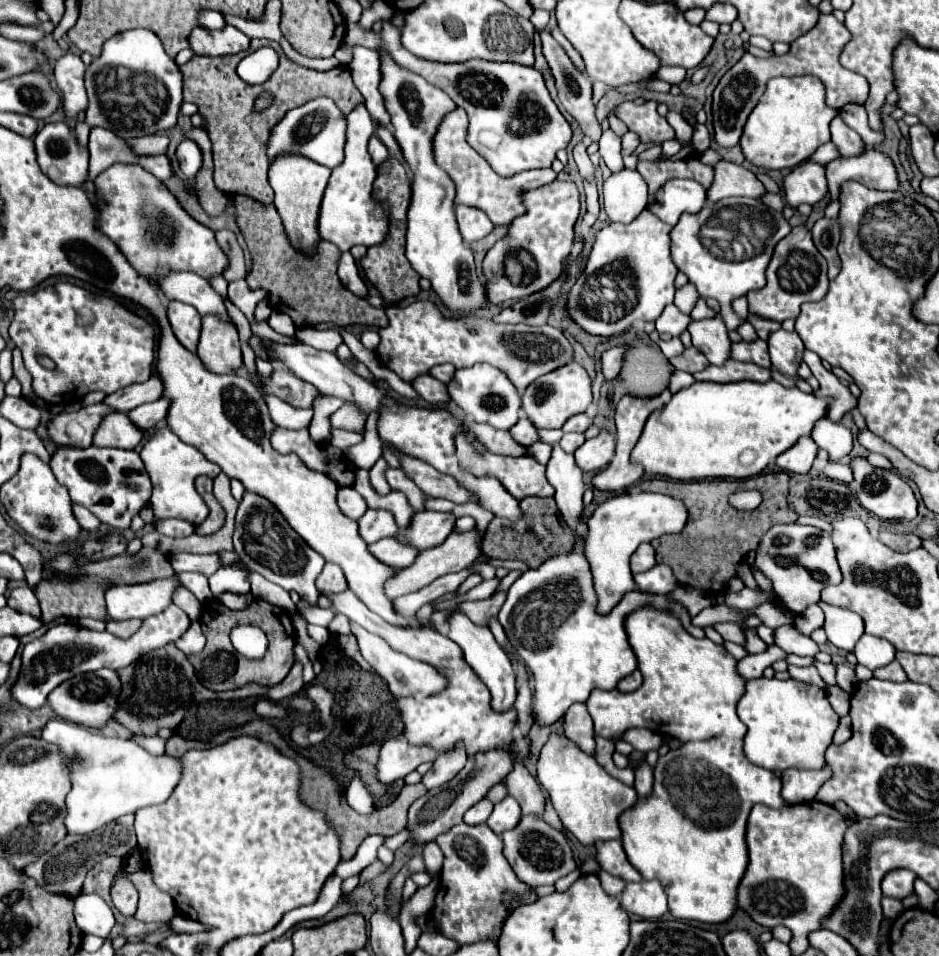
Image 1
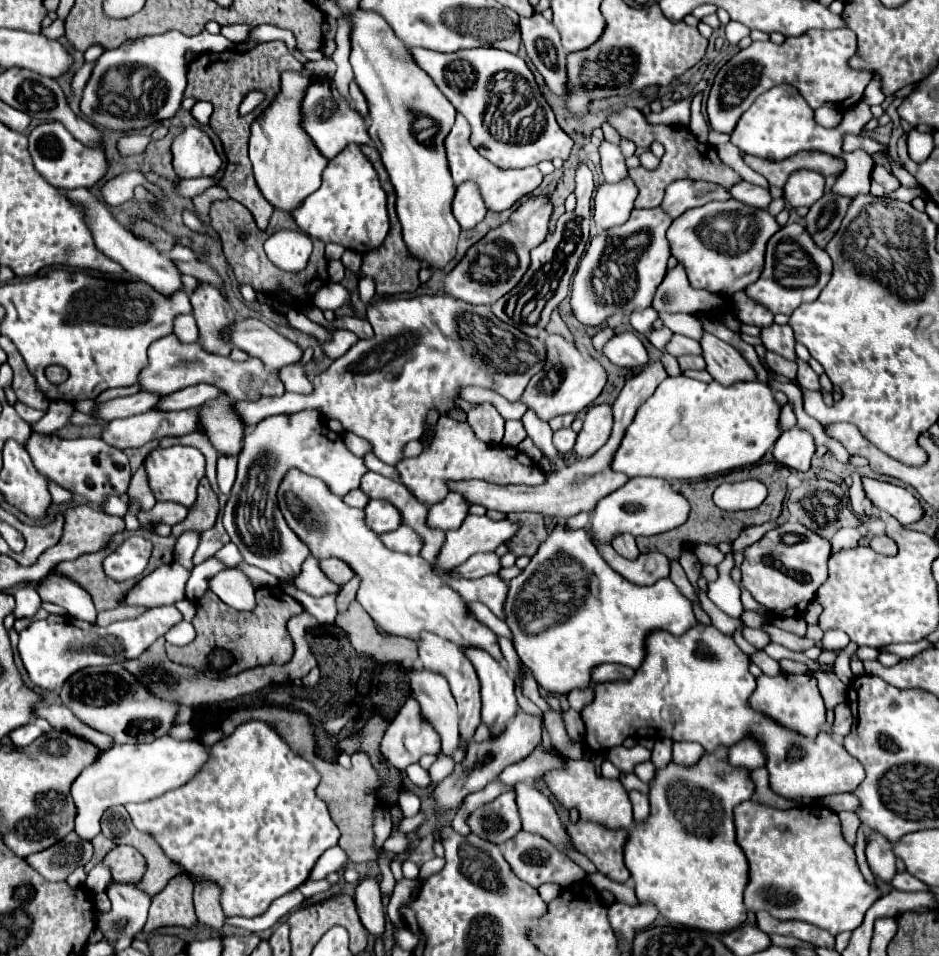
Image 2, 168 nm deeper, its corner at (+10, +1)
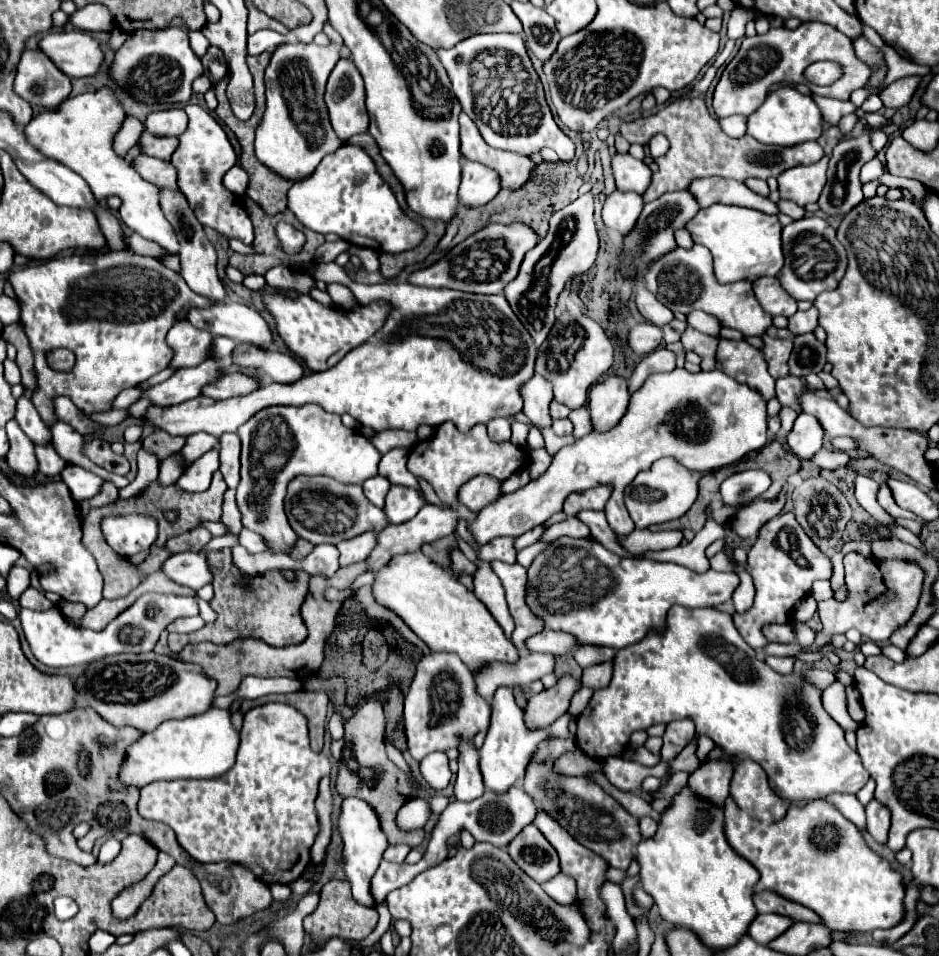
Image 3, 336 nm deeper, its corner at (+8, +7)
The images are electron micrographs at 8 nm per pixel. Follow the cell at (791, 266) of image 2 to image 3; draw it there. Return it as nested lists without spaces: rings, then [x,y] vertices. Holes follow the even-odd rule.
[[[810,215],[806,219],[794,221],[782,231],[782,245],[786,265],[780,271],[778,279],[784,283],[782,287],[798,301],[814,301],[816,295],[828,289],[836,289],[840,279],[844,277],[848,259],[844,245],[836,239],[836,231],[828,225],[826,219],[818,215]]]

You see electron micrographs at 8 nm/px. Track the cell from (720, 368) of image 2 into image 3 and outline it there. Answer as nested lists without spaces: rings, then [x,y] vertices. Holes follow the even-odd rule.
[[[722,339],[718,343],[718,359],[722,363],[722,371],[732,379],[752,385],[754,391],[760,391],[764,401],[776,397],[774,383],[776,379],[768,373],[762,351],[748,345],[746,341],[728,341]]]

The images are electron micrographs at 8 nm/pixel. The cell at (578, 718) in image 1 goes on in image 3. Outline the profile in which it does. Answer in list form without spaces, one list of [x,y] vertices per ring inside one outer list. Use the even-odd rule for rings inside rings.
[[[600,663],[596,667],[586,667],[582,671],[582,683],[584,687],[592,689],[602,689],[610,683],[612,679],[612,663]]]

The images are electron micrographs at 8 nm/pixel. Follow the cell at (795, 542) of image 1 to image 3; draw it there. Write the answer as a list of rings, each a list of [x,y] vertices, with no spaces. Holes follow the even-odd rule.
[[[784,513],[762,525],[748,553],[748,571],[754,577],[756,597],[746,613],[734,613],[734,625],[752,649],[762,649],[768,643],[762,627],[768,623],[788,623],[794,603],[810,593],[812,583],[832,577],[832,563],[796,523],[794,515]]]

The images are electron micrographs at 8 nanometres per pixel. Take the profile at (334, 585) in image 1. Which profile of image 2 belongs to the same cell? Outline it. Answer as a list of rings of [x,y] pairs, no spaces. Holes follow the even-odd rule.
[[[334,557],[332,559],[324,559],[324,561],[320,561],[320,565],[322,565],[322,571],[326,573],[326,577],[330,577],[336,585],[344,585],[354,577],[350,567],[340,559],[334,559]]]

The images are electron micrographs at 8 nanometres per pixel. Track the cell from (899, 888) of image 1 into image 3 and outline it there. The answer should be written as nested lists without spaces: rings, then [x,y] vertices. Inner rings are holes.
[[[872,797],[872,801],[866,805],[866,819],[868,819],[870,835],[878,843],[886,843],[886,835],[888,835],[888,829],[890,829],[890,811],[888,811],[888,807]]]

